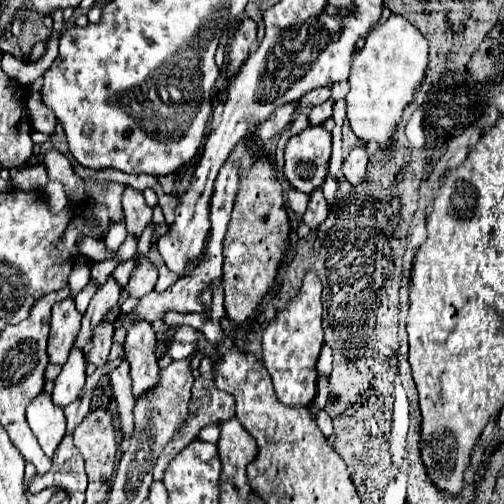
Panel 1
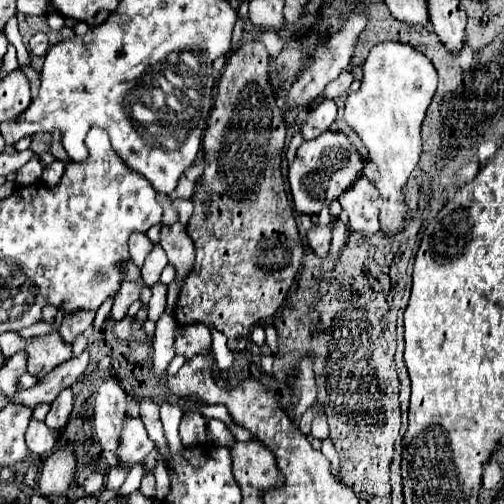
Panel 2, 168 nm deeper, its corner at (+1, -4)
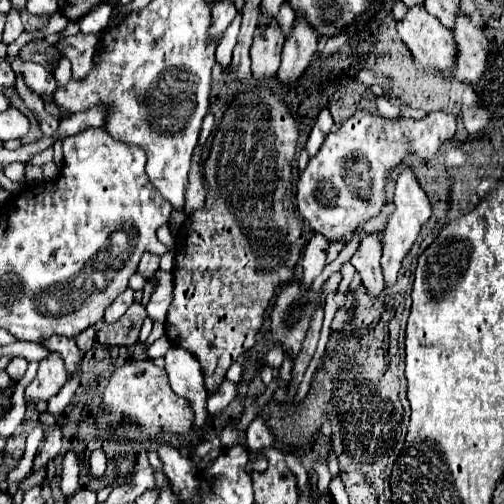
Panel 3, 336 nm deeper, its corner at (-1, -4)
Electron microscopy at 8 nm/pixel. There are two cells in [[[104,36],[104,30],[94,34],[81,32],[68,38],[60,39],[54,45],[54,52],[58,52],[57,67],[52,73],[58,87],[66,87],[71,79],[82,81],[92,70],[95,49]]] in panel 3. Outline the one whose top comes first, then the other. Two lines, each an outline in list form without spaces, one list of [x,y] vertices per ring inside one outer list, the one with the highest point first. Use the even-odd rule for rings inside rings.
[[[104,30],[94,34],[82,34],[81,32],[68,38],[60,39],[54,45],[54,52],[57,56],[66,57],[72,64],[71,79],[82,81],[92,70],[93,56],[95,49],[104,36]]]
[[[66,57],[57,58],[56,70],[52,73],[54,74],[54,80],[58,87],[66,87],[68,82],[71,80],[72,74],[72,64]]]

